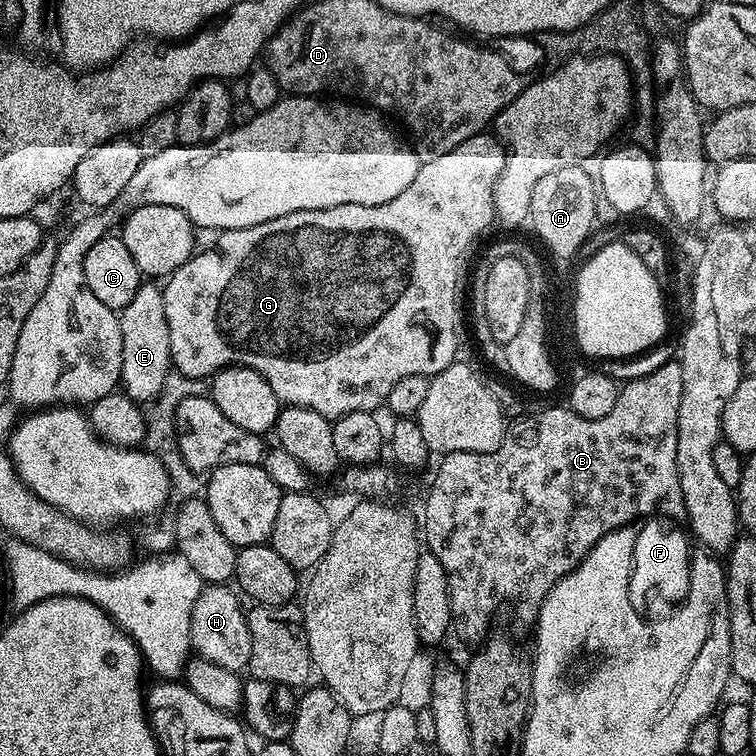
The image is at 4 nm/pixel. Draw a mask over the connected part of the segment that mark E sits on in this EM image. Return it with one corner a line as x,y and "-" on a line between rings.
156,282
141,283
138,294
130,298
126,307
119,309
118,315
122,330
122,390
131,400
151,402
159,396
168,373
173,371
170,326
166,326
166,306
161,285

